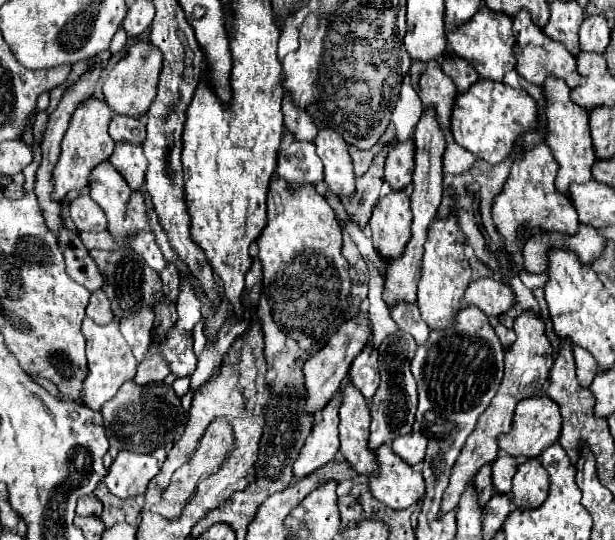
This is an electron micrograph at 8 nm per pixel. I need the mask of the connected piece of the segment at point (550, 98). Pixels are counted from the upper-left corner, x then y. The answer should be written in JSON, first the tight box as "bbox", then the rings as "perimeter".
{"bbox":[542,77,596,193],"perimeter":[[[552,77],[546,79],[546,83],[542,85],[542,93],[544,93],[544,99],[548,101],[546,109],[544,109],[544,115],[546,115],[546,121],[544,121],[546,143],[550,145],[552,155],[560,165],[558,175],[556,175],[556,187],[560,191],[568,193],[568,185],[572,181],[576,181],[576,183],[592,181],[590,169],[592,169],[592,163],[596,161],[596,155],[592,151],[588,111],[570,101],[570,89],[568,89],[566,83],[562,83],[562,79],[552,79]]]}

